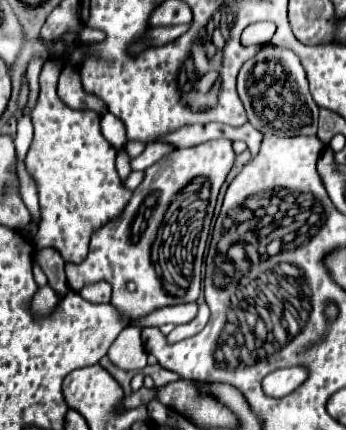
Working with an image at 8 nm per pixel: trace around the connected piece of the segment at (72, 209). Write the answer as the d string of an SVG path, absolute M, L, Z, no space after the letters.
M51 57L51 63L43 65L41 77L39 77L39 99L35 109L31 111L35 135L31 141L31 147L25 155L25 167L27 173L33 177L39 193L39 205L41 205L41 225L37 233L37 249L53 247L61 253L65 263L81 263L87 257L89 239L95 231L99 231L109 221L117 219L123 209L127 207L133 191L125 189L119 183L119 175L115 175L115 149L103 139L99 131L99 115L93 111L75 111L69 109L59 97L57 97L57 77L59 77L59 57Z

